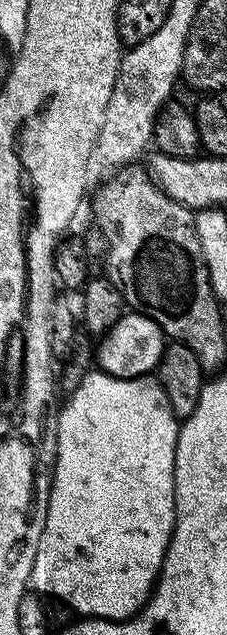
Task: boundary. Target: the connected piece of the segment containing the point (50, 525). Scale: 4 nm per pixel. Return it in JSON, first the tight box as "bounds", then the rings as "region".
{"bounds":[31,369,180,619],"region":[[[93,369],[75,392],[67,396],[68,404],[61,406],[56,421],[56,465],[52,472],[52,489],[48,493],[48,512],[44,522],[44,532],[38,545],[36,560],[32,566],[31,586],[41,596],[60,595],[59,602],[77,616],[93,619],[130,619],[137,615],[148,602],[156,580],[160,578],[160,566],[164,554],[172,540],[172,530],[176,524],[176,502],[174,501],[174,453],[180,432],[180,423],[172,412],[170,401],[159,382],[152,377],[138,379],[116,379],[105,371]]]}

